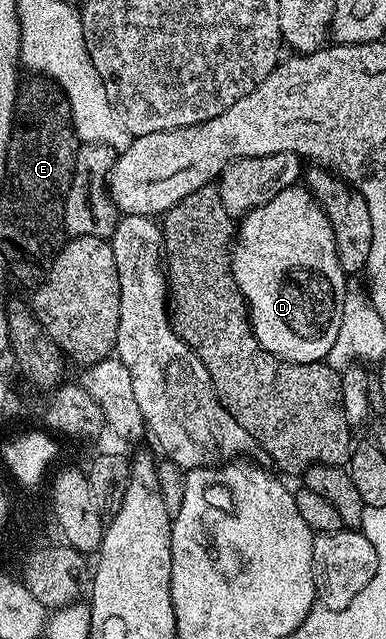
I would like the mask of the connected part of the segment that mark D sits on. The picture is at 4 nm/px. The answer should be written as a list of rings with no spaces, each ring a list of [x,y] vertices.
[[[300,183],[286,187],[286,191],[278,191],[278,195],[274,195],[274,199],[270,199],[270,203],[266,203],[239,218],[238,232],[232,250],[232,270],[244,300],[248,302],[248,316],[252,323],[252,330],[262,348],[270,351],[276,357],[282,358],[283,361],[293,361],[294,363],[314,363],[315,361],[324,361],[327,358],[330,347],[334,347],[338,327],[342,324],[342,299],[346,292],[346,275],[338,263],[338,251],[334,243],[334,231],[330,227],[330,219],[324,213],[324,208],[321,207],[320,202],[312,196],[311,189]]]

